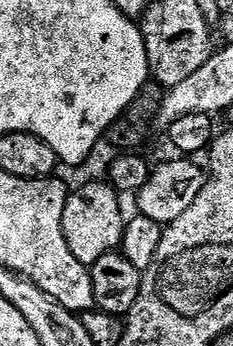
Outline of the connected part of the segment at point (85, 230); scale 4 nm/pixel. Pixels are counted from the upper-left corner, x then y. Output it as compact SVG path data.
M108 182L91 183L70 191L63 210L63 238L67 238L67 246L71 246L71 254L75 254L79 262L92 266L103 254L120 249L127 223L120 199L117 189Z

